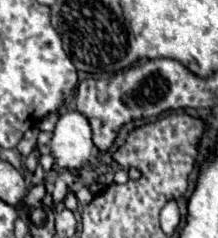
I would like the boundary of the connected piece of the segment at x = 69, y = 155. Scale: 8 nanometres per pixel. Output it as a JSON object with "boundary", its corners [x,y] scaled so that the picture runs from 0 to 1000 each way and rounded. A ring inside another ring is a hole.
{"boundary":[[[349,462],[284,471],[239,571],[239,655],[257,689],[303,714],[358,714],[413,672],[422,613],[404,504]]]}

